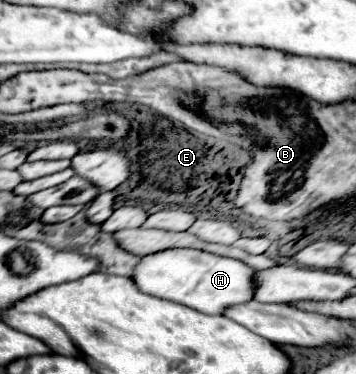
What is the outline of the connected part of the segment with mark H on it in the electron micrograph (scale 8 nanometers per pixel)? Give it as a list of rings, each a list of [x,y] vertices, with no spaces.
[[[165,249],[161,253],[153,253],[153,255],[141,255],[137,265],[133,267],[131,279],[143,293],[187,305],[187,307],[197,309],[207,315],[221,315],[225,307],[251,301],[251,297],[253,297],[253,269],[249,265],[245,265],[237,259],[227,259],[227,257],[205,253],[199,249]]]

